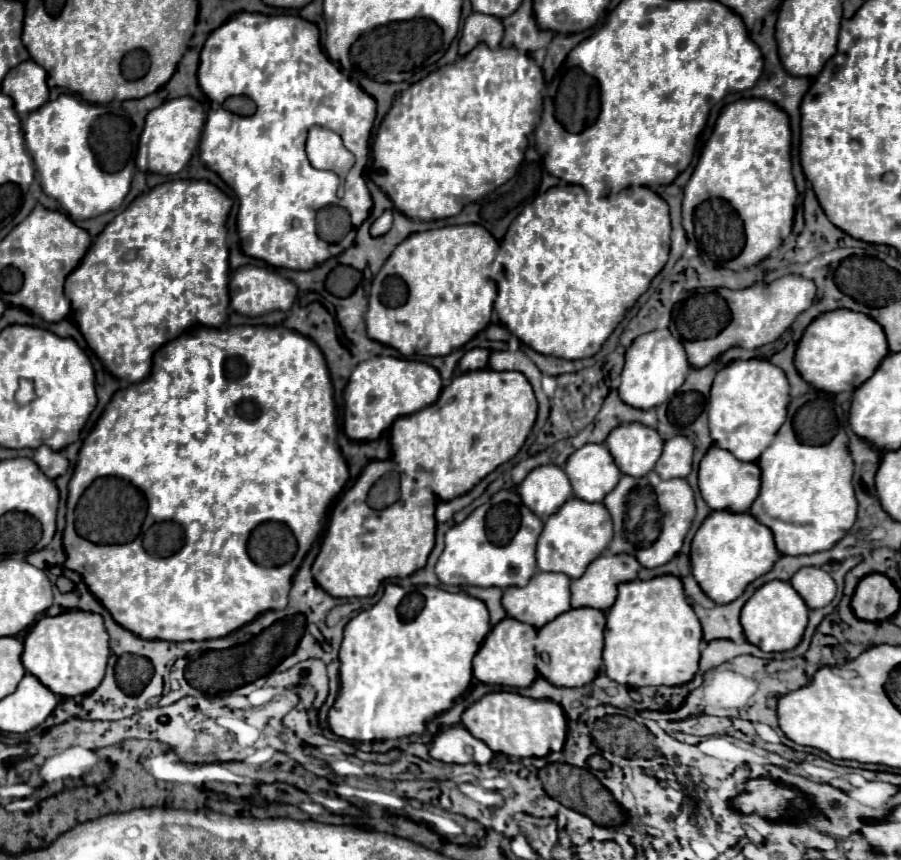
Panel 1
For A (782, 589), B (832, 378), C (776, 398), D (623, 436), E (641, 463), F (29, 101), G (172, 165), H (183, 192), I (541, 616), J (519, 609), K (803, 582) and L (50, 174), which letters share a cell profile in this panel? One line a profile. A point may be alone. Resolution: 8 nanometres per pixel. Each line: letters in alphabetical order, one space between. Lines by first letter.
A
B
C
D E
F
G
H
I J
K
L

